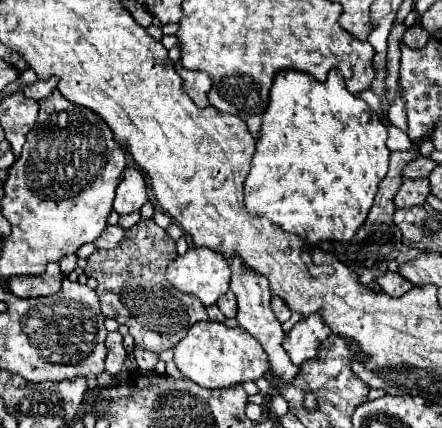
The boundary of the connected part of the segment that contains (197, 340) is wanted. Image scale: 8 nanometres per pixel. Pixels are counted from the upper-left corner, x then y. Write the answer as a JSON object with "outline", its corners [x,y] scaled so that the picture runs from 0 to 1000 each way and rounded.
{"outline":[[[493,752],[439,757],[421,790],[394,813],[394,846],[416,883],[452,897],[457,907],[525,907],[552,893],[579,893],[606,869],[606,841],[588,799],[561,785],[548,766],[516,766]]]}

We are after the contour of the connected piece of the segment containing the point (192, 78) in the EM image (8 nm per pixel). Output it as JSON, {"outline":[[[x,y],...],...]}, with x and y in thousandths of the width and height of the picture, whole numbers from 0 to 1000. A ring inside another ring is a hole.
{"outline":[[[398,145],[398,168],[416,187],[416,215],[448,243],[448,248],[471,248],[471,206],[480,201],[475,178],[466,168],[439,168],[439,164],[416,164],[407,145]]]}

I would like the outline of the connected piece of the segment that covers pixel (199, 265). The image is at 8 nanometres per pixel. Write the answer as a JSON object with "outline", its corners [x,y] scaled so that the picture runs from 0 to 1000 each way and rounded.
{"outline":[[[425,579],[421,593],[403,598],[398,607],[389,607],[389,617],[380,617],[376,650],[398,678],[430,687],[430,692],[443,692],[443,696],[452,696],[452,706],[462,715],[475,715],[475,710],[489,710],[489,701],[516,682],[520,621],[511,617],[502,593],[493,593],[475,579]]]}

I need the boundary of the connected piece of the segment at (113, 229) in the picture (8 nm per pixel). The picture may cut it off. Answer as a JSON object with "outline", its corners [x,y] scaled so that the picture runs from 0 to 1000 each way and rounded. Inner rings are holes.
{"outline":[[[240,528],[235,542],[226,547],[226,556],[213,561],[217,579],[258,579],[262,570],[271,570],[271,561],[281,556],[281,533],[276,528]]]}

